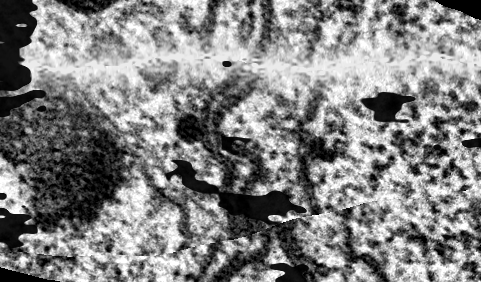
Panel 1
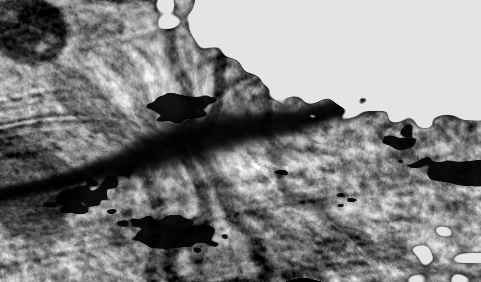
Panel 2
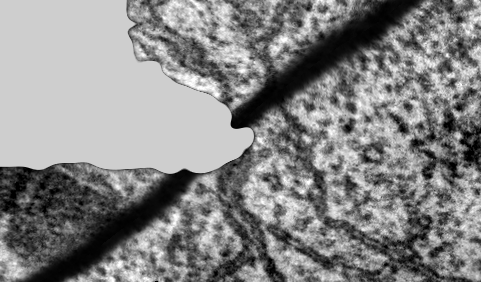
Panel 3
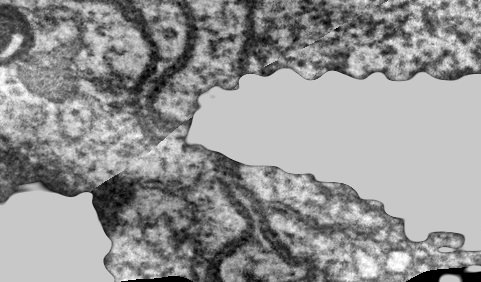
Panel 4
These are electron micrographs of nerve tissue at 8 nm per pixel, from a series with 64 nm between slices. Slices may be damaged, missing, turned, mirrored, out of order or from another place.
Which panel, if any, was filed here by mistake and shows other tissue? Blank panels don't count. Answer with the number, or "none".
none

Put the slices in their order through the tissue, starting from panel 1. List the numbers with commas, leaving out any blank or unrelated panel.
1, 2, 4, 3

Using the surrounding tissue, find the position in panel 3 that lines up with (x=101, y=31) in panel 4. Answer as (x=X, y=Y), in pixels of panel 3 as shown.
(x=174, y=66)

